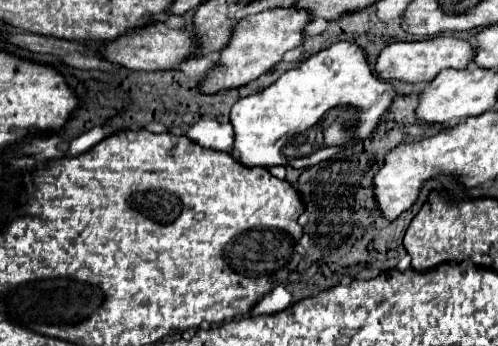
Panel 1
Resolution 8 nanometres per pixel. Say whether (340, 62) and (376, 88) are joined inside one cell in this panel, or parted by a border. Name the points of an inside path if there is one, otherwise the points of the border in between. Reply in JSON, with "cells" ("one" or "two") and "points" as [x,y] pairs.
{"cells":"one","points":[[372,83]]}

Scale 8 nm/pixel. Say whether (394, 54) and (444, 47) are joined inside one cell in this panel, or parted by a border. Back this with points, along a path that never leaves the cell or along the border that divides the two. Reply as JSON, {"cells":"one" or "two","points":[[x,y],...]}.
{"cells":"one","points":[[443,45]]}

